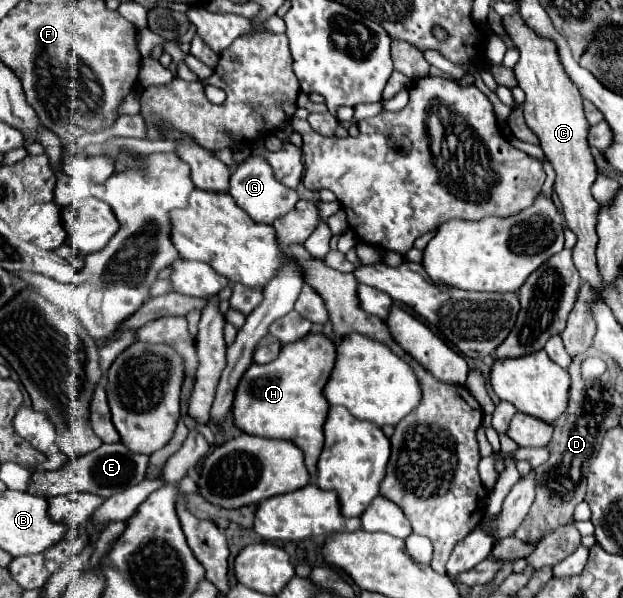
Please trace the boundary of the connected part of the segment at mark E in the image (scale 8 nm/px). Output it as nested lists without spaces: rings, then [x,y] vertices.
[[[104,443],[96,451],[84,455],[76,461],[70,461],[68,465],[56,469],[56,471],[33,473],[29,493],[48,499],[48,497],[66,495],[72,491],[88,491],[88,493],[94,493],[94,495],[108,499],[108,497],[112,497],[128,487],[138,485],[146,475],[148,459],[150,459],[148,455],[128,451],[128,447],[124,447],[122,443]]]

